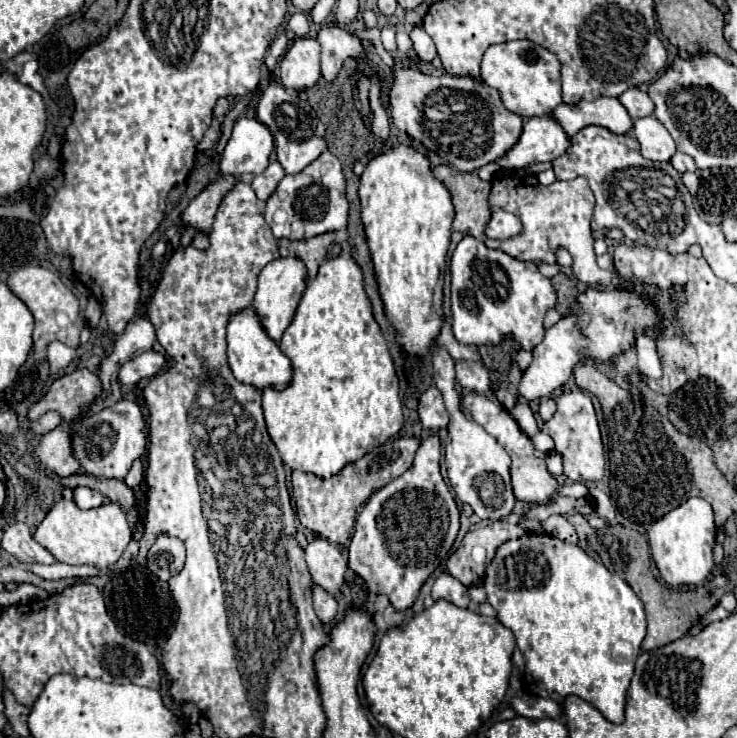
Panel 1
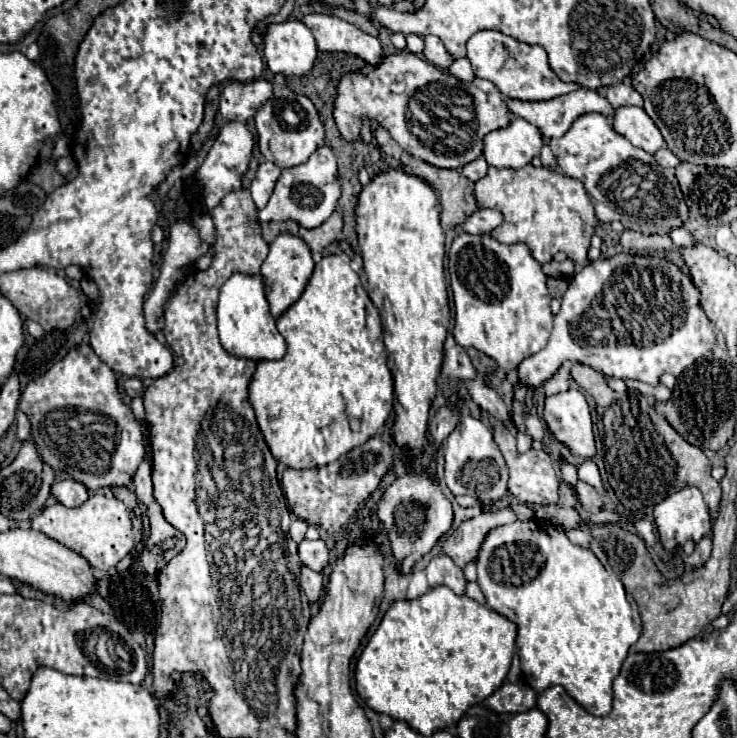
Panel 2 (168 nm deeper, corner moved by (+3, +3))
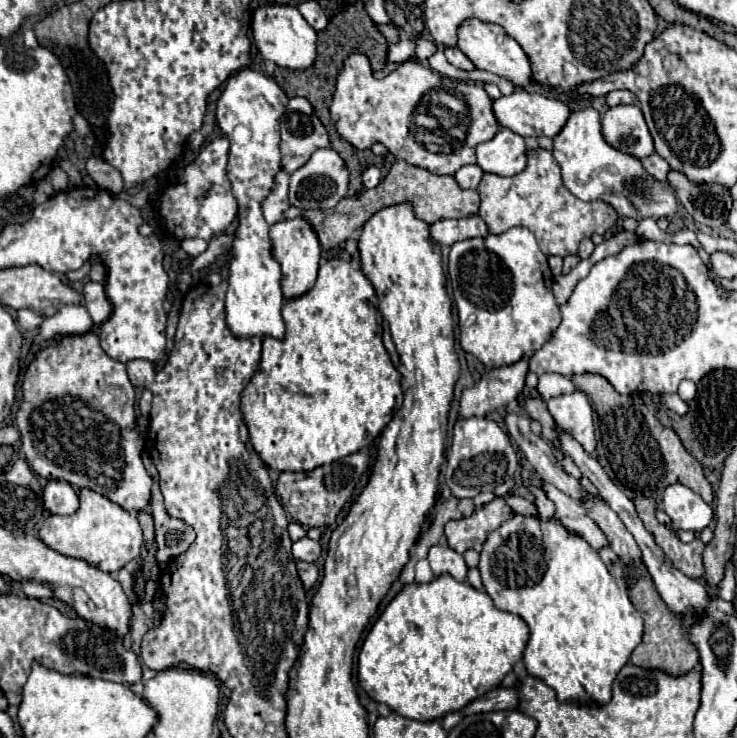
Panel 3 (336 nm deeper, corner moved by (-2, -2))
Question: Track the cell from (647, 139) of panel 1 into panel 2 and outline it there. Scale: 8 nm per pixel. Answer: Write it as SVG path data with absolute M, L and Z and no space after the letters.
M620 106L614 110L612 120L612 126L620 136L628 138L634 146L646 150L648 154L654 154L666 144L654 122L646 116L644 108Z

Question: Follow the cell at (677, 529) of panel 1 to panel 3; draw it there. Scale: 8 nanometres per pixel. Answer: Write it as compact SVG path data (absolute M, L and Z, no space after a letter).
M681 483L669 485L665 489L663 511L671 517L677 529L689 531L703 531L713 519L713 509L705 501L695 501L695 491Z

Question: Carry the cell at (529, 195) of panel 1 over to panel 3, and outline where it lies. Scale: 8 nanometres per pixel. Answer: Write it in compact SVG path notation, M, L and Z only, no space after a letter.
M529 151L527 169L513 177L499 177L485 173L477 191L481 195L479 215L487 223L491 233L505 233L511 227L527 227L535 233L541 251L551 257L577 255L579 243L593 233L603 235L617 223L617 213L611 205L603 201L585 203L579 201L573 193L567 193L559 173L559 165L549 151Z

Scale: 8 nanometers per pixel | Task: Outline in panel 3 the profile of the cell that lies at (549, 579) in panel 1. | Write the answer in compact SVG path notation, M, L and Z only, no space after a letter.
M515 515L495 529L481 551L479 573L487 595L499 611L519 615L531 631L523 663L527 675L545 681L557 691L559 701L579 705L607 705L611 685L643 639L643 617L635 611L626 589L619 589L599 553L579 535L567 531L559 521Z

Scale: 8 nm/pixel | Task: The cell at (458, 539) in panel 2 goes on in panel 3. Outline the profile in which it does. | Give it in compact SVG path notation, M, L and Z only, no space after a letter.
M495 497L491 503L477 509L471 517L447 523L445 535L449 547L461 555L469 549L481 551L487 535L495 531L499 525L507 523L511 517L513 517L513 509L505 503L505 499Z

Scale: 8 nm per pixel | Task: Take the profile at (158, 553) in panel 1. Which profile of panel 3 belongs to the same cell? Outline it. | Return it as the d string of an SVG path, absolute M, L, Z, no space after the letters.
M147 453L143 455L143 463L145 463L147 473L153 477L153 491L151 491L149 505L151 505L151 515L155 519L155 541L157 541L155 559L157 559L157 565L163 569L177 555L189 549L189 545L195 541L195 531L183 521L169 517L163 505L163 495L159 491L159 475L157 475L155 463L151 461Z

